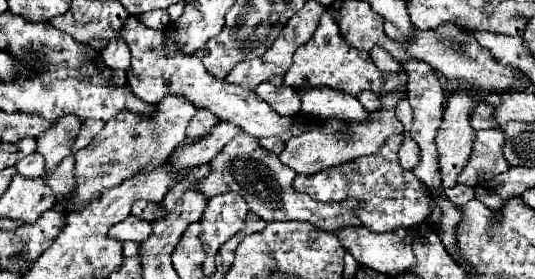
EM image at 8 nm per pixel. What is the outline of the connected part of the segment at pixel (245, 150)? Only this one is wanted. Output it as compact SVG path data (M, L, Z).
M241 132L235 140L231 140L215 158L209 162L209 174L201 178L195 184L197 192L203 192L203 196L209 200L215 194L223 192L239 192L245 200L251 212L261 216L265 222L279 222L279 220L305 220L311 222L313 226L327 230L327 232L337 232L343 226L359 226L359 218L351 214L351 210L357 206L355 200L347 200L341 204L323 204L307 194L297 194L293 188L295 172L287 166L283 166L277 158L277 154L267 152L265 148L259 146L259 140Z

